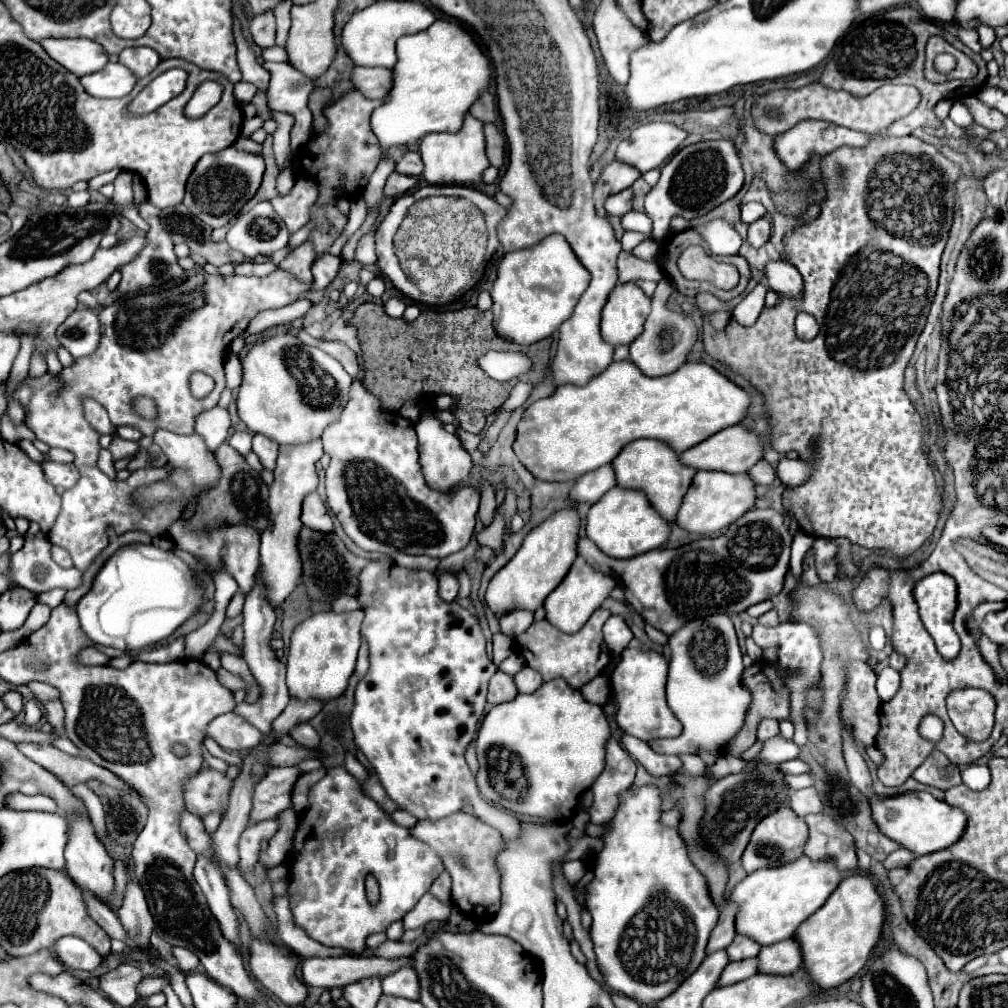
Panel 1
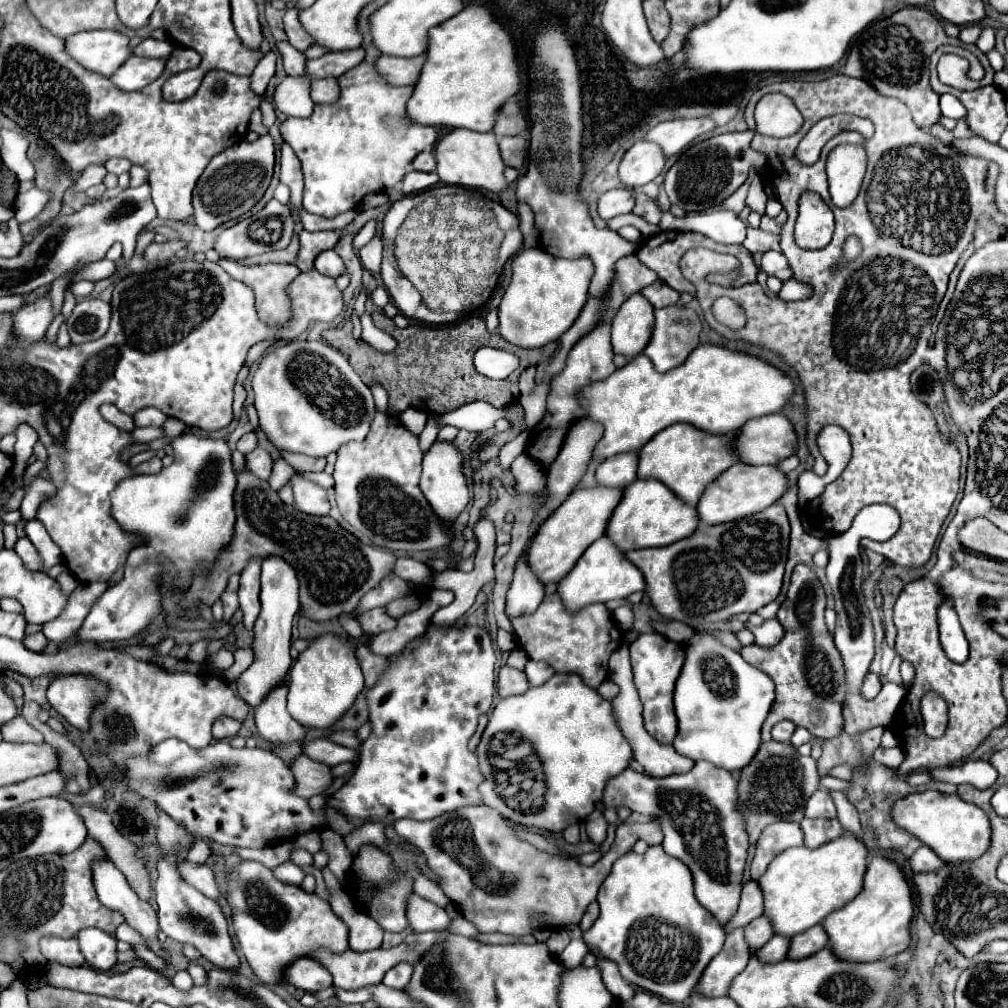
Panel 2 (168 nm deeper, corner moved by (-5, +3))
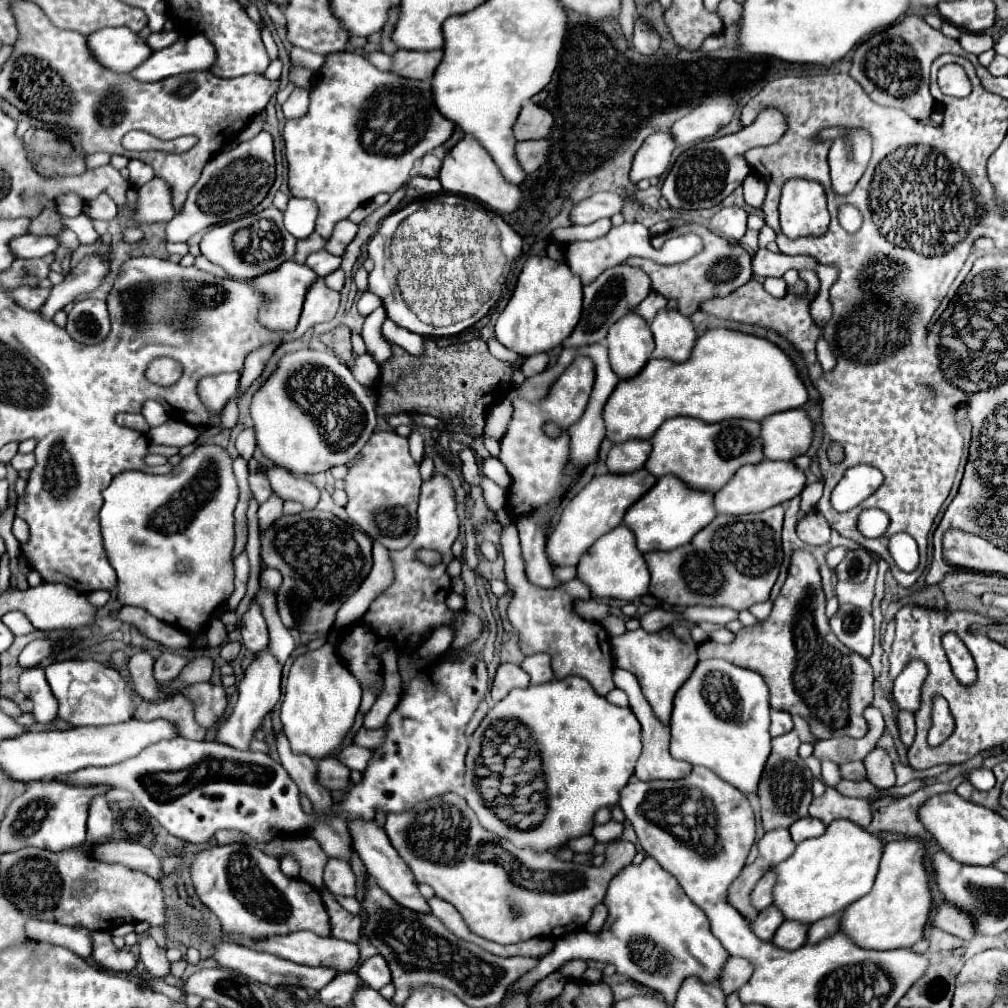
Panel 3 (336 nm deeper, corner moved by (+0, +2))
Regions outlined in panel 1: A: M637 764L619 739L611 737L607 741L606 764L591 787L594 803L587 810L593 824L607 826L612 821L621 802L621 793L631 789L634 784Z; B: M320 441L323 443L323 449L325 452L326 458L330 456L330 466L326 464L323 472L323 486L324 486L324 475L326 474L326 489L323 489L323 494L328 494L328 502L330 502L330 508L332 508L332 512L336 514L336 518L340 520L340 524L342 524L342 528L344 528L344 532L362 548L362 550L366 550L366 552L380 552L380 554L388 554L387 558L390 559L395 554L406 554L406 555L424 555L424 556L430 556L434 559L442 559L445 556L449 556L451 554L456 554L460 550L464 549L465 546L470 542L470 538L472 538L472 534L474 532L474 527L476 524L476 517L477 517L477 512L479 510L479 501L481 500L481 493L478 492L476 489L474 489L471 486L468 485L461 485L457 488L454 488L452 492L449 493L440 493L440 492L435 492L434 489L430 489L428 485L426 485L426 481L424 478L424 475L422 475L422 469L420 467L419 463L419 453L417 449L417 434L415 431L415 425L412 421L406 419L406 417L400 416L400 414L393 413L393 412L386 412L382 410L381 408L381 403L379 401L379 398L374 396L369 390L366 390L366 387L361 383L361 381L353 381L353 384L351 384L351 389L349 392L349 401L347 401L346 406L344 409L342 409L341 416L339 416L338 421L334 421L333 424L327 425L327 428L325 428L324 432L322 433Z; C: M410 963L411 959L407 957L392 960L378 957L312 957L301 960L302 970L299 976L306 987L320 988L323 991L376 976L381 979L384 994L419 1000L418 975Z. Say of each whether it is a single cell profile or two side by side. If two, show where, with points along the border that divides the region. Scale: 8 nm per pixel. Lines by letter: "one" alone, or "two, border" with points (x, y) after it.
A: one
B: one
C: two, border (409, 964), (403, 965), (380, 978)

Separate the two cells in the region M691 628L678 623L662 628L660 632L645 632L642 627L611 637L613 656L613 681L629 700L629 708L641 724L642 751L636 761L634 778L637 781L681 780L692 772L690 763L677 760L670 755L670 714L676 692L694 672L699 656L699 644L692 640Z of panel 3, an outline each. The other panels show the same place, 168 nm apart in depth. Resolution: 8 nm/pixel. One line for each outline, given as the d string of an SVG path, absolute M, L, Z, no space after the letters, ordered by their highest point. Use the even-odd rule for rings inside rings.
M678 623L662 628L660 632L645 632L642 627L624 634L611 637L611 654L615 667L629 670L640 683L643 695L648 700L656 718L669 725L673 700L676 692L694 672L699 656L699 644L692 640L691 628Z
M615 667L615 670L613 670L613 681L615 688L619 688L626 693L626 697L629 700L629 708L641 724L642 751L638 761L636 761L635 772L633 773L634 778L637 781L648 782L652 780L681 780L689 776L693 769L692 764L683 762L683 760L677 760L677 758L673 758L670 755L671 728L656 718L652 707L650 707L648 700L646 700L646 697L642 693L636 676L629 670Z

